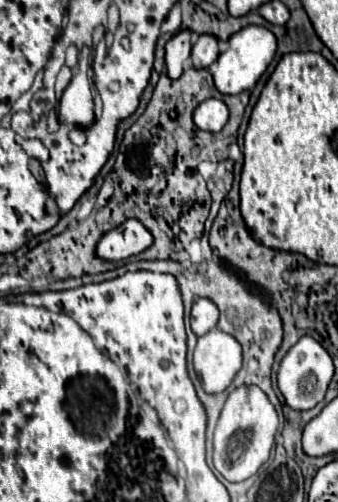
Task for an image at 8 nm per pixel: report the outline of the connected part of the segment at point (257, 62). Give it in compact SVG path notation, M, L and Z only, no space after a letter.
M249 25L233 33L227 41L227 47L219 53L215 65L211 67L211 75L217 91L223 95L237 95L241 91L251 91L261 79L261 75L267 71L267 67L271 65L275 51L277 51L277 41L267 27Z

